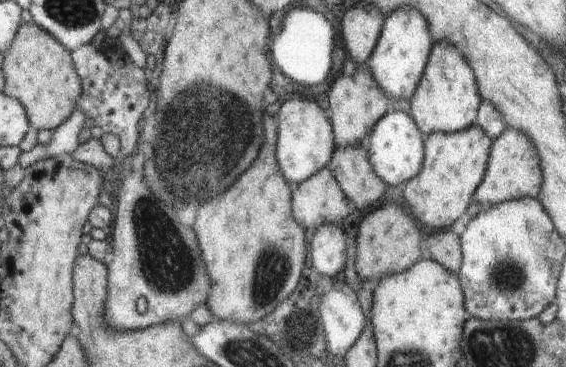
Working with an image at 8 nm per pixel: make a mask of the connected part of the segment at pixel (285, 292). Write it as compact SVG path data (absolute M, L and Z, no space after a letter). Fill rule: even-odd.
M265 115L263 117L263 147L259 151L259 159L253 161L249 171L229 187L221 197L205 203L197 211L197 221L193 225L201 257L205 263L207 277L211 281L206 307L215 321L232 322L233 324L251 325L265 318L274 311L299 285L301 272L305 265L306 245L305 229L293 219L292 190L293 187L285 181L277 159L275 159L275 121Z

